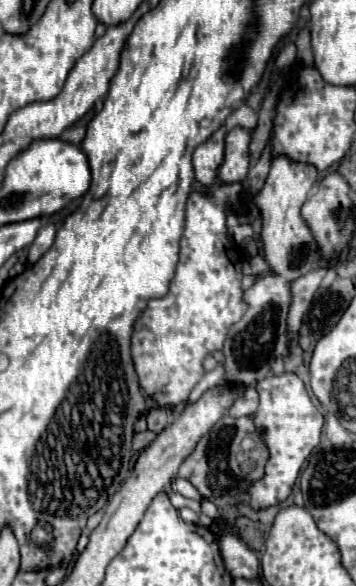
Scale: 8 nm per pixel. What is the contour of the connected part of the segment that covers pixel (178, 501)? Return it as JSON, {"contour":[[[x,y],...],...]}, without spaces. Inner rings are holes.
{"contour":[[[168,491],[168,497],[170,497],[170,501],[172,501],[172,505],[174,505],[176,509],[190,507],[190,509],[194,509],[194,511],[200,513],[200,503],[198,503],[198,501],[194,501],[194,499],[186,499],[186,497],[182,497],[182,495],[178,495],[178,493],[172,493],[172,491]]]}

